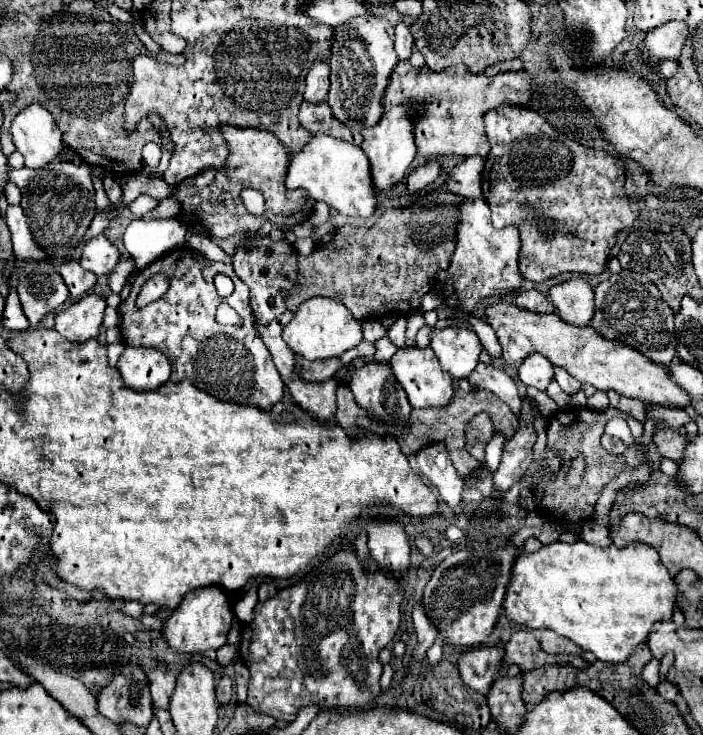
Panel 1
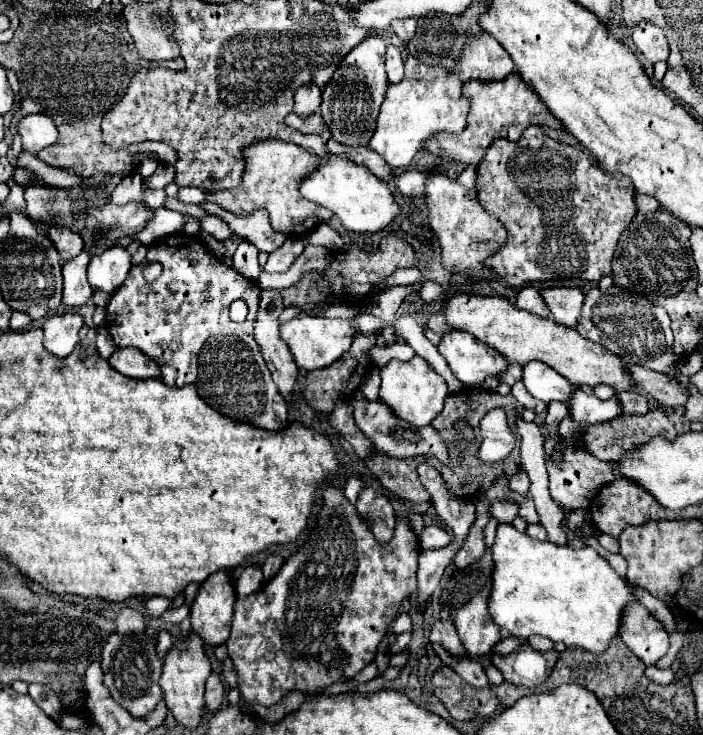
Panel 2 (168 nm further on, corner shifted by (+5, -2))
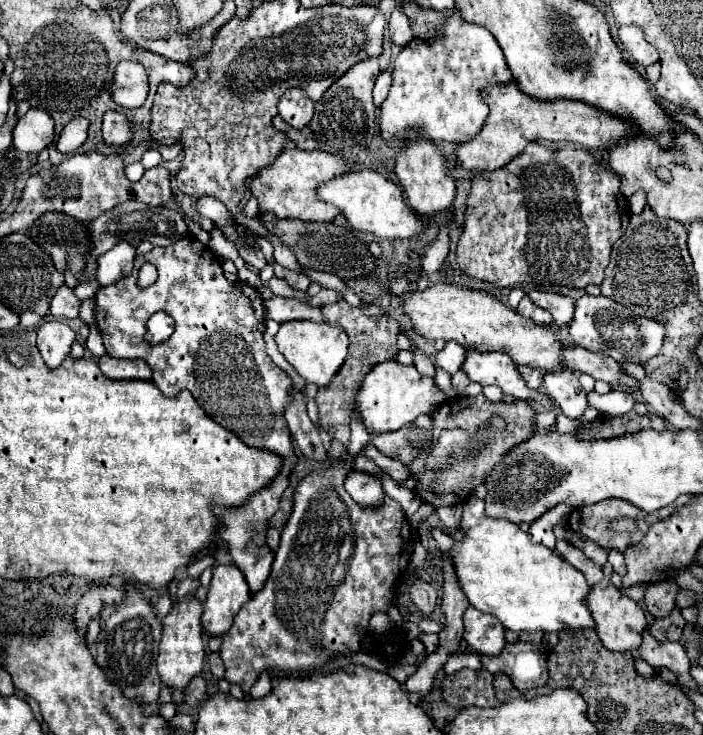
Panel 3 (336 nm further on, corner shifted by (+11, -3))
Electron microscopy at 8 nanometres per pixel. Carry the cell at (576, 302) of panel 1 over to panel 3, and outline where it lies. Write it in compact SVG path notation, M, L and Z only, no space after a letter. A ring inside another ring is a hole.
M530 290L528 296L536 306L540 306L552 314L554 324L558 328L570 324L572 316L574 316L574 300L572 298L562 296L562 294L552 294L552 292L540 292L540 290Z

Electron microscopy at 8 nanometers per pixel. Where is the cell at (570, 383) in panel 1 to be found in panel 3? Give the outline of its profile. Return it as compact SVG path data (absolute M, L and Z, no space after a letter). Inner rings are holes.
M612 390L608 394L596 394L596 392L588 392L588 406L596 408L602 414L608 416L624 416L632 410L634 406L634 396L624 392L624 390Z

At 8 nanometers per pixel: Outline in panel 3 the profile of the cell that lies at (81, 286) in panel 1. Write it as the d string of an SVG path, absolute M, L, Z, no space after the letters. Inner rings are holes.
M62 284L56 292L56 296L52 298L50 304L50 314L52 316L66 316L66 318L76 318L80 310L80 300L76 298L74 290L68 288L66 284Z

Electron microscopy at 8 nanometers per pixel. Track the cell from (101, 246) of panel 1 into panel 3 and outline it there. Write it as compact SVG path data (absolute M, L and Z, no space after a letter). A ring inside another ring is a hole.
M128 242L116 244L112 250L108 250L104 256L98 258L98 268L96 268L96 278L100 286L116 284L124 276L132 272L132 262L134 262L136 250Z

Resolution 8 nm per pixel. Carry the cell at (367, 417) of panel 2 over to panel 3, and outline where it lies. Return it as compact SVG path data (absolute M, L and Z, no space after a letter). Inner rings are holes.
M430 414L418 416L412 424L406 424L396 432L372 434L370 442L382 454L400 460L402 464L410 464L422 450L428 450L432 446Z

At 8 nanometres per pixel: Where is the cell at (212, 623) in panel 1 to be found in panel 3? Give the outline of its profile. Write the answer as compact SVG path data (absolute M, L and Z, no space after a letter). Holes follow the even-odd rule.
M232 564L216 566L208 596L202 608L202 628L210 636L222 636L232 626L232 620L240 606L250 598L250 588Z

